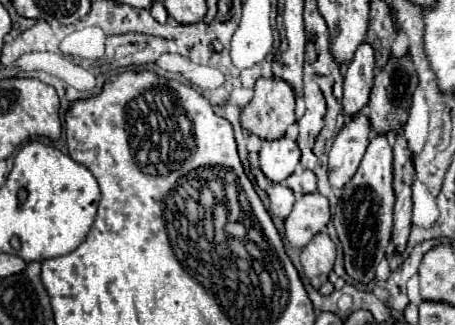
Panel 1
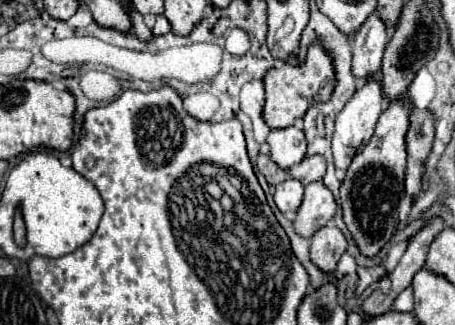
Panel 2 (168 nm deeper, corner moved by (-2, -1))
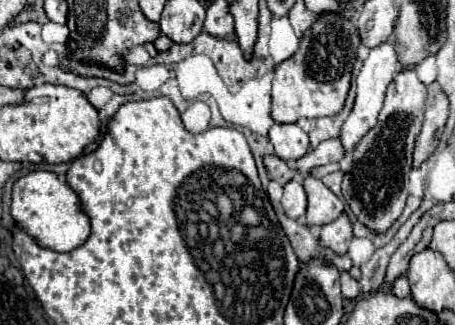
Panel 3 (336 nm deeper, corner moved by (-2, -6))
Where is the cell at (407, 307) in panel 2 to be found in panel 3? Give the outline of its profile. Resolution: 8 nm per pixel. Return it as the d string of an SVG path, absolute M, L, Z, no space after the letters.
M399 277L395 283L393 283L393 289L391 289L393 295L397 295L399 299L403 297L409 297L411 295L411 289L409 289L409 281L405 277Z

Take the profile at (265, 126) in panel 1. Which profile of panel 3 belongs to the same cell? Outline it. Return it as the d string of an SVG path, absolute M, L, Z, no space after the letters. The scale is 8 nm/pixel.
M321 15L317 17L315 25L311 27L311 35L303 35L301 37L301 45L299 51L283 61L281 65L275 67L275 77L273 77L273 109L271 109L271 117L275 123L297 123L297 119L307 117L327 117L327 115L335 115L343 109L347 91L349 91L349 81L351 81L351 69L355 63L355 53L359 47L359 33L353 27L353 23L349 19L337 17L337 15Z

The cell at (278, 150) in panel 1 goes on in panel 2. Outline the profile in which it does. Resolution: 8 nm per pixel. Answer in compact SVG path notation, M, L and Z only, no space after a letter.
M295 126L273 128L267 136L267 144L271 146L271 160L283 170L301 162L307 150L307 140L303 130Z

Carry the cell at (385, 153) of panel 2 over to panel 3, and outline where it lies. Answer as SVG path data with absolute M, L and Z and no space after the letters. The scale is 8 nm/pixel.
M415 69L399 71L387 89L385 105L377 125L357 143L353 151L353 167L343 177L343 197L353 215L375 233L385 233L403 213L407 199L407 177L411 171L413 141L421 131L425 109L425 85L417 79Z

